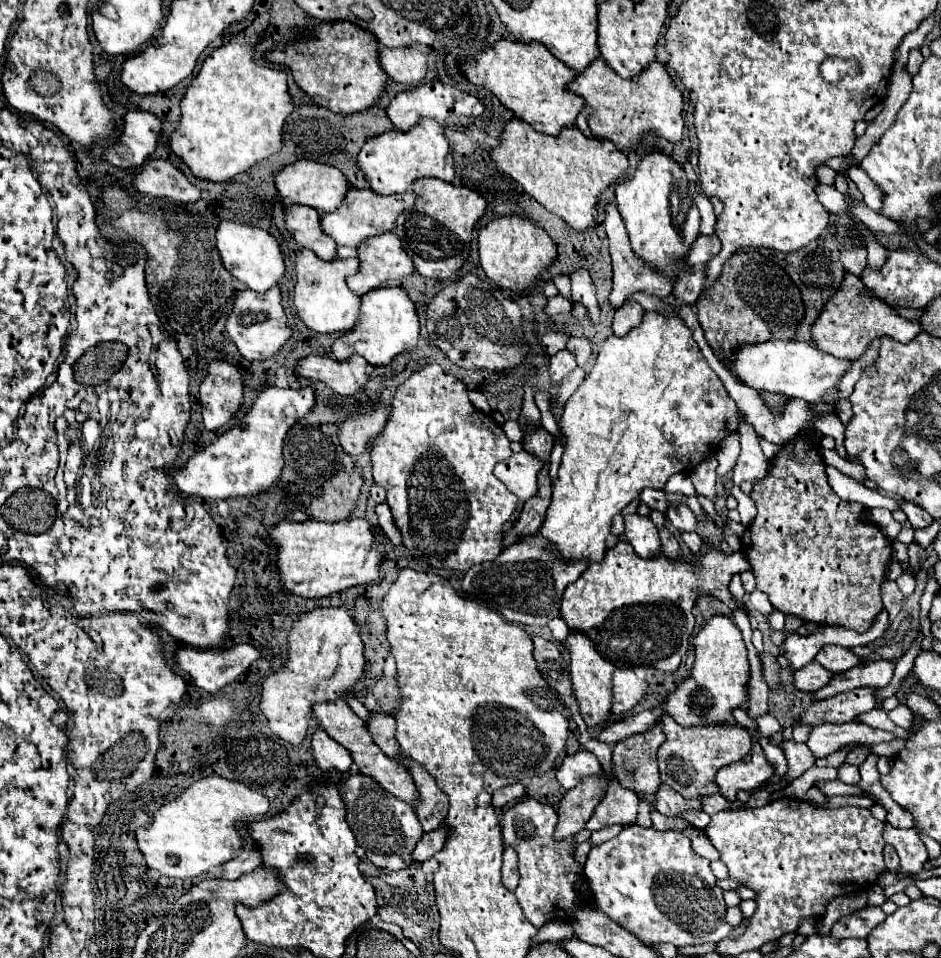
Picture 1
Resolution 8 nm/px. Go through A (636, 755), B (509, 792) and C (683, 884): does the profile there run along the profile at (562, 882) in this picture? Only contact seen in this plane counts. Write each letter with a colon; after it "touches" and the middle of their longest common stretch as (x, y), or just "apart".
A: apart
B: touches (511, 803)
C: touches (583, 873)

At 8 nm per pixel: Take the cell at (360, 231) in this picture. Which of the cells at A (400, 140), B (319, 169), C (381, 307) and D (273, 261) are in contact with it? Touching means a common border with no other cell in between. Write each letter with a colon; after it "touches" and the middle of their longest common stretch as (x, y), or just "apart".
A: touches (387, 195)
B: touches (338, 206)
C: apart
D: apart

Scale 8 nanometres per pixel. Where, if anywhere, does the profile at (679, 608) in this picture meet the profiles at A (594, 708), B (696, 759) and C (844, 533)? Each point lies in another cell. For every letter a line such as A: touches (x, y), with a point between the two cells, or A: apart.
A: touches (595, 647)
B: apart
C: touches (746, 560)

